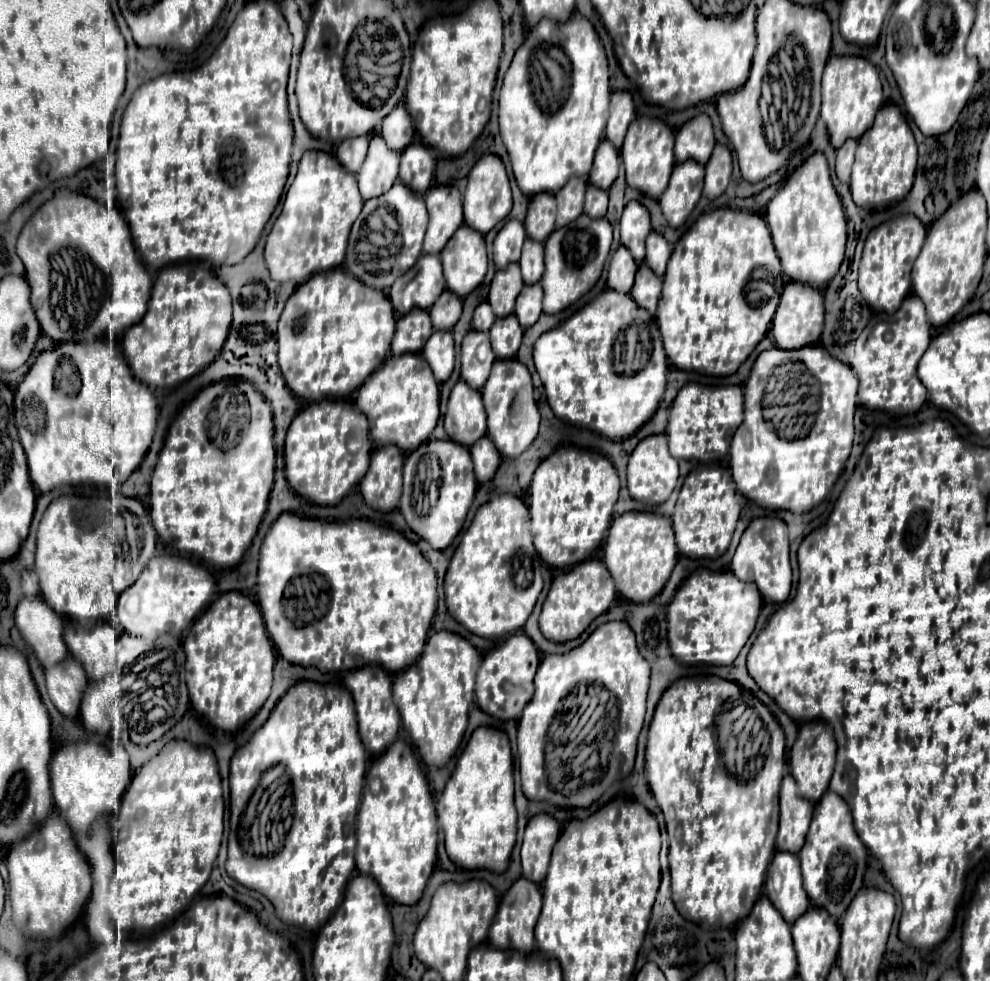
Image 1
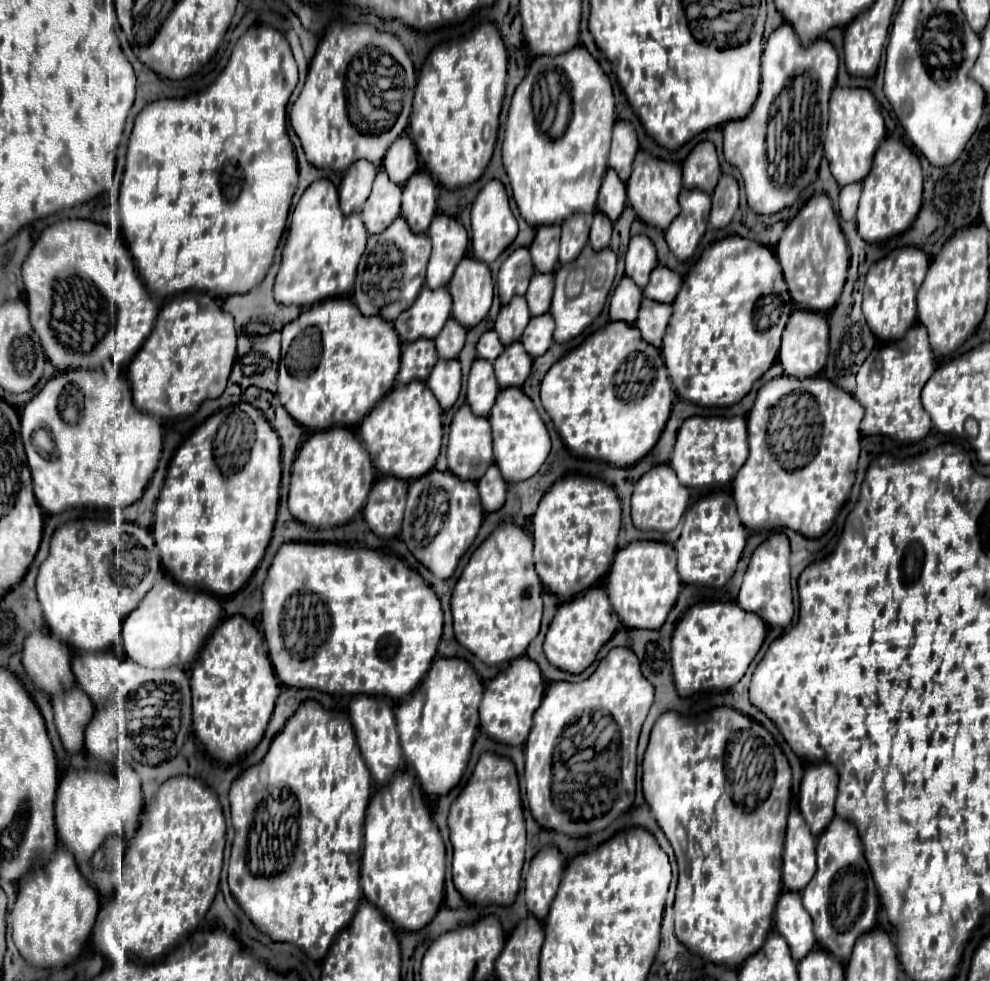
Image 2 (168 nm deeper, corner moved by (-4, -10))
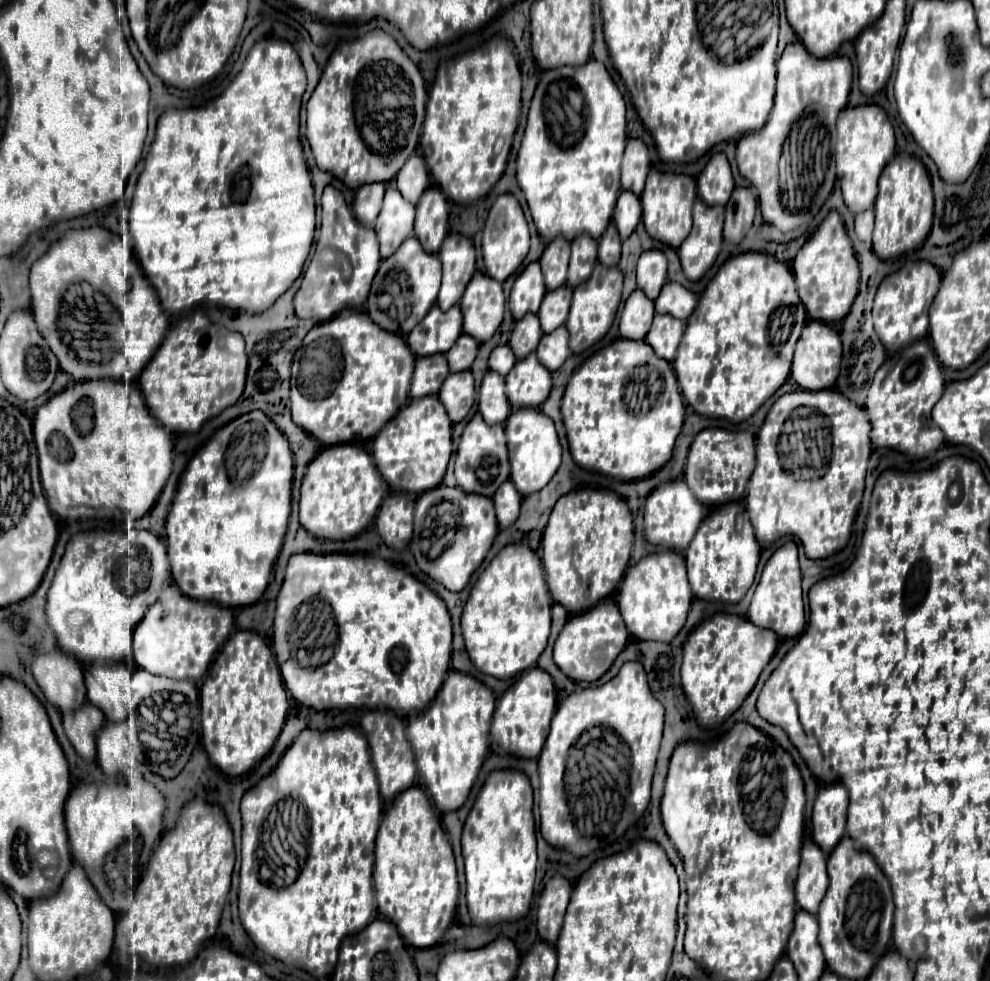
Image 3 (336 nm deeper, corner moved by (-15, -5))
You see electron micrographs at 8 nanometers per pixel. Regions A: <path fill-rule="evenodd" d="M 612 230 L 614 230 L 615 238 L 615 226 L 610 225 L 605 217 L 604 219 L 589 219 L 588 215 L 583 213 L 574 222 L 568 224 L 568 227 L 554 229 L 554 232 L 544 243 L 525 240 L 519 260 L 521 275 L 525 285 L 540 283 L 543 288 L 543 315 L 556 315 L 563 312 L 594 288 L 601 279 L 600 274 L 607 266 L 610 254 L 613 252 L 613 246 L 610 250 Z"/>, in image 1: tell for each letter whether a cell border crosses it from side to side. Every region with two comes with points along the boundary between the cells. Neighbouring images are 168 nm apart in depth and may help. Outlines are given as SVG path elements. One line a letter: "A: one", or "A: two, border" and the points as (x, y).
A: two, border (543, 243), (544, 269), (539, 282)

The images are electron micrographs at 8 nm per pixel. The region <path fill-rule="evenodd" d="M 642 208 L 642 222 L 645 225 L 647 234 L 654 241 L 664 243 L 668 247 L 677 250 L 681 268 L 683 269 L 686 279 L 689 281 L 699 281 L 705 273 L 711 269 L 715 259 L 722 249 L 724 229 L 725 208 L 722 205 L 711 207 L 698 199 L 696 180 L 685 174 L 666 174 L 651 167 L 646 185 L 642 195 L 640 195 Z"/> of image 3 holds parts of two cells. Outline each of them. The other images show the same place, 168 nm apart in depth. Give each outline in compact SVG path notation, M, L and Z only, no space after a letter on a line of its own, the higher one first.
M651 167L646 185L640 195L642 222L647 234L654 241L679 250L692 231L692 209L698 198L696 180L685 174L666 174Z
M696 198L692 209L692 231L677 254L686 279L699 281L711 269L722 249L725 208L711 207Z

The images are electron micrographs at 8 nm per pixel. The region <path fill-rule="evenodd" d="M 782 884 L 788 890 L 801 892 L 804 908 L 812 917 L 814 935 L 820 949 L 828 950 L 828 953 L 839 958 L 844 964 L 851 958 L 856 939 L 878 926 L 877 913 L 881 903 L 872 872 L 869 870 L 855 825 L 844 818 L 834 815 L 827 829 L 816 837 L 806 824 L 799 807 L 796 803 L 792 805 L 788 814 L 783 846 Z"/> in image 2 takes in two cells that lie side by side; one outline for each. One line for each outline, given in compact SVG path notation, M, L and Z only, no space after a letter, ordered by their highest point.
M794 803L788 814L782 856L782 884L788 890L801 892L816 873L817 837L806 824Z
M834 815L827 829L824 829L823 833L817 837L815 854L817 856L816 873L801 891L802 902L812 917L814 935L820 949L828 950L828 953L833 954L833 957L839 958L845 964L851 958L856 939L878 926L877 913L881 907L879 895L864 855L860 835L852 822Z

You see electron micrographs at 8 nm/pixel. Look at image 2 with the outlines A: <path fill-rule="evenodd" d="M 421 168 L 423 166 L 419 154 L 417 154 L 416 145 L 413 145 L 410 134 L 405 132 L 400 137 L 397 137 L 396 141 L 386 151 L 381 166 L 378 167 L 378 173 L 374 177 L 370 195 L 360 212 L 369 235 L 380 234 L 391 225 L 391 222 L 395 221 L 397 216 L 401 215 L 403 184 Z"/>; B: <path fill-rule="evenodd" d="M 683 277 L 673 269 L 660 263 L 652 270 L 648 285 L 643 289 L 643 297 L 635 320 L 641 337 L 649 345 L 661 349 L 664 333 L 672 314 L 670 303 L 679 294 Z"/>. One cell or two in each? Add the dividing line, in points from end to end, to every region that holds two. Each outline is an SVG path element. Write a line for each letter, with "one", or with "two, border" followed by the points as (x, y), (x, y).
A: two, border (381, 165), (387, 175), (402, 186)
B: two, border (643, 297), (649, 297), (652, 300), (669, 304)

